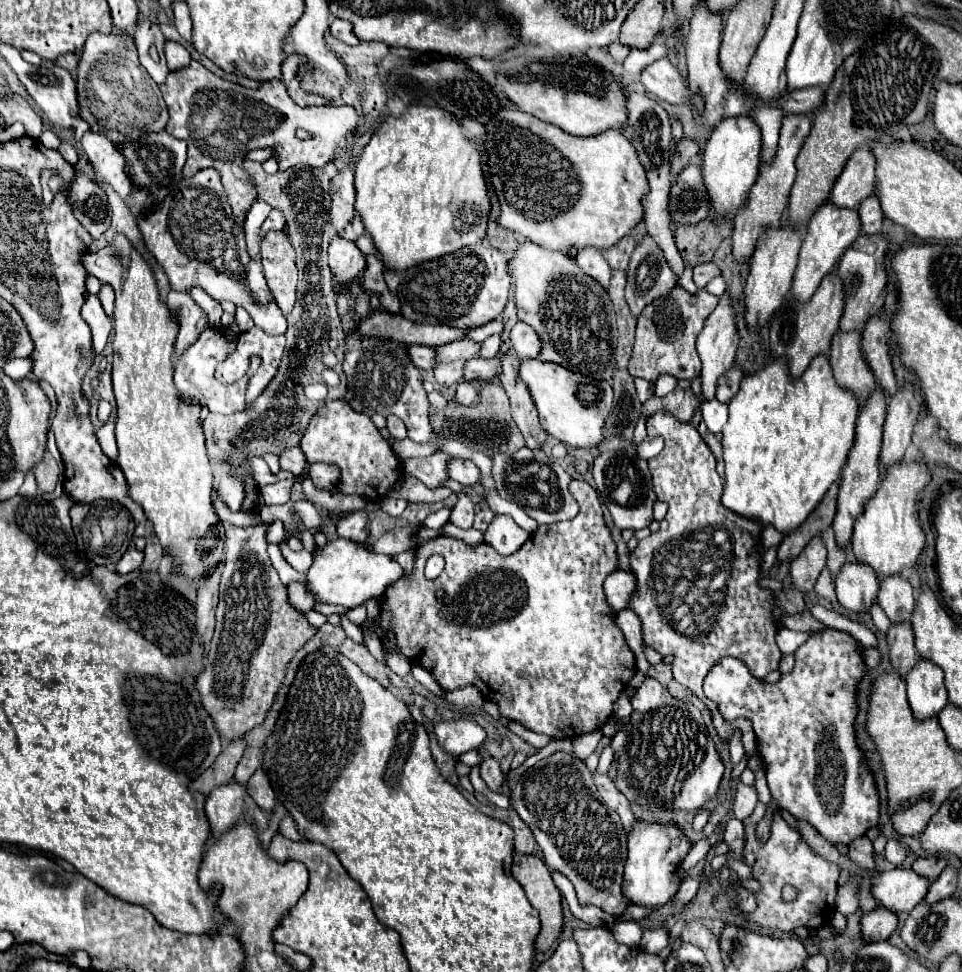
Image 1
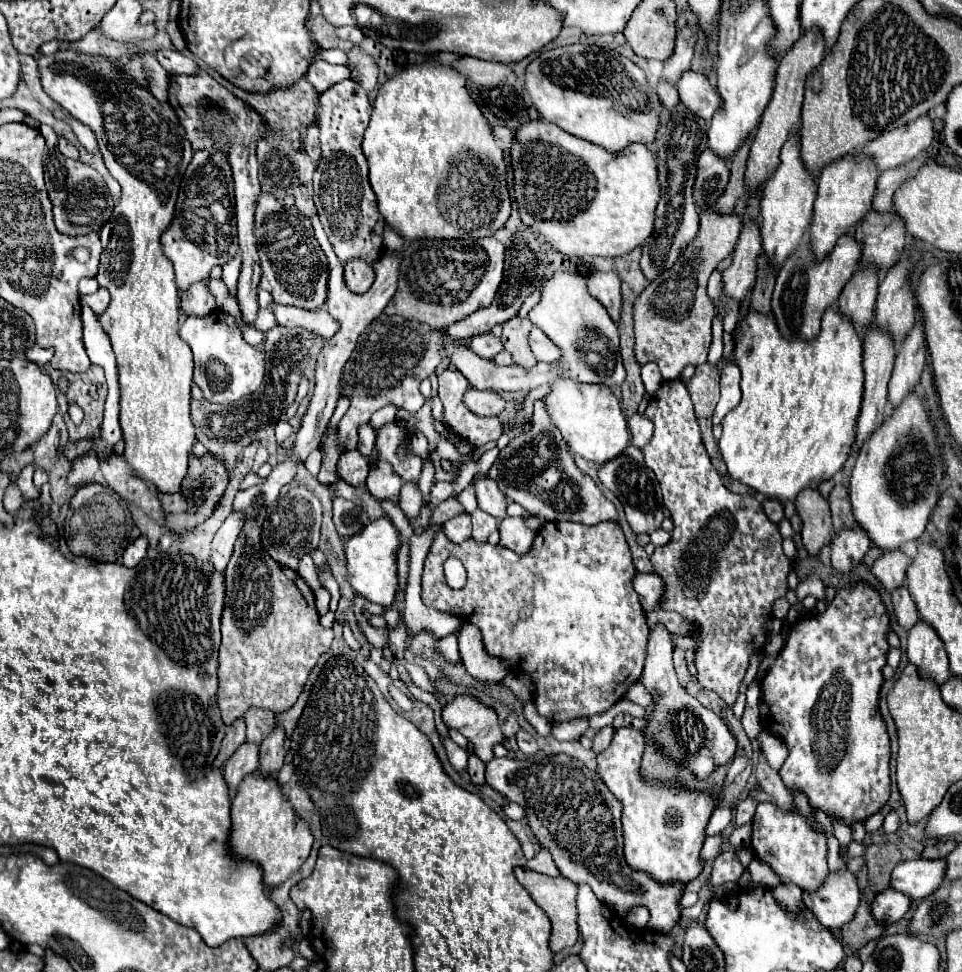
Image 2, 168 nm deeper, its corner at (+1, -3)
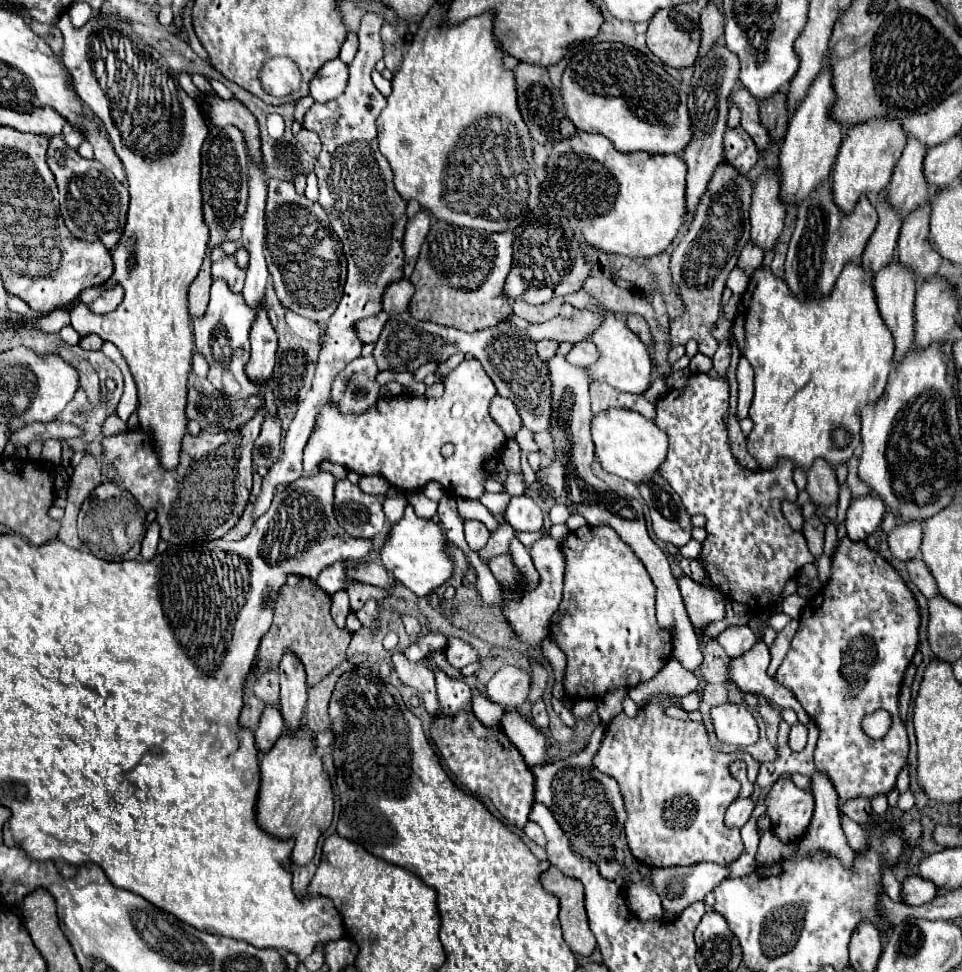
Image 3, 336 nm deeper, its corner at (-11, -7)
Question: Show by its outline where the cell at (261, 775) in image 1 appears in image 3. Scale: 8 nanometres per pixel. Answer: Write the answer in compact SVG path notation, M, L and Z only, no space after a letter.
M284 652L280 658L280 704L286 720L286 728L296 728L306 708L306 674L300 658L292 652Z

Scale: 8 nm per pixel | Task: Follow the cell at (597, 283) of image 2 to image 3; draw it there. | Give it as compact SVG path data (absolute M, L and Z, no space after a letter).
M628 314L628 320L626 320L626 326L648 346L648 344L652 344L654 342L654 338L652 338L652 332L650 332L650 328L648 328L648 324L646 324L646 320L642 318L642 316L636 316L636 314Z

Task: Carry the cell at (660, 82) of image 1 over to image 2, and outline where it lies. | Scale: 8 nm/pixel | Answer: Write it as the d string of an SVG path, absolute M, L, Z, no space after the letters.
M686 70L674 84L674 90L678 92L680 102L694 112L696 116L704 118L706 122L712 118L712 114L720 108L720 96L710 86L708 78L700 72Z

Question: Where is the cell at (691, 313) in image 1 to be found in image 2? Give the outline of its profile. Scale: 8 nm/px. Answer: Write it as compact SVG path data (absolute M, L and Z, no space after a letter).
M700 208L700 232L698 232L696 240L684 250L684 254L674 264L674 268L664 270L654 282L650 282L644 288L644 292L634 302L634 336L636 336L634 358L640 366L644 366L648 362L656 362L664 380L676 380L688 364L700 366L706 362L708 348L712 342L710 324L714 318L714 304L710 302L710 298L706 294L706 284L708 284L708 278L714 272L716 264L734 252L738 234L740 234L740 226L742 224L736 216L720 216L712 208Z

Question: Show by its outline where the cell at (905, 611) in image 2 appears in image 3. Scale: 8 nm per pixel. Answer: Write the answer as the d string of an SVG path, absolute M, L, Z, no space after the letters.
M912 558L912 562L908 562L908 572L910 572L910 580L920 588L920 592L926 598L936 596L936 582L928 570L928 566L924 566L922 558Z

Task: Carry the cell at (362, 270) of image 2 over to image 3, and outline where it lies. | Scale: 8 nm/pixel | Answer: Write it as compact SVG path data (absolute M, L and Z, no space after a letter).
M400 280L400 282L394 282L386 288L384 292L384 298L382 298L382 308L388 312L388 314L400 314L400 312L406 312L408 310L408 304L410 304L410 298L414 294L414 286L410 284L410 280Z

